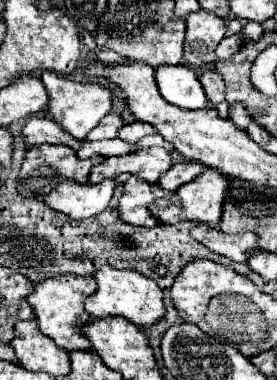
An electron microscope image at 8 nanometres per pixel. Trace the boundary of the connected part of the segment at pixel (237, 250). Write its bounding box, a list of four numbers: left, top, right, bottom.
[191,224,259,262]

